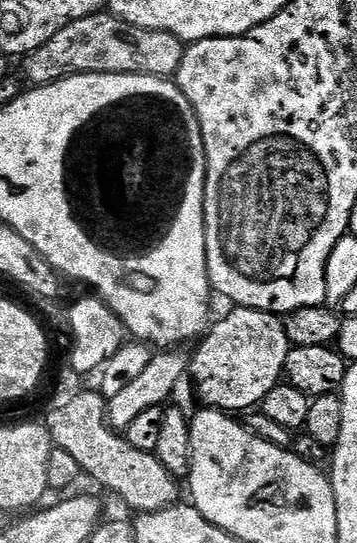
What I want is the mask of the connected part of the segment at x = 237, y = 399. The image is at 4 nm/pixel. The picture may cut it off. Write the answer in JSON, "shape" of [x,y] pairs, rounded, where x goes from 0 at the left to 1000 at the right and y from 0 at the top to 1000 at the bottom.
{"shape":[[[667,565],[644,573],[650,576],[639,584],[619,586],[602,600],[594,597],[555,630],[557,645],[549,646],[546,659],[538,656],[529,665],[529,687],[538,696],[546,692],[546,716],[577,751],[619,753],[630,761],[669,764],[678,753],[703,757],[734,748],[742,727],[754,727],[754,720],[787,707],[798,694],[798,661],[821,637],[804,621],[793,591],[773,578]]]}

